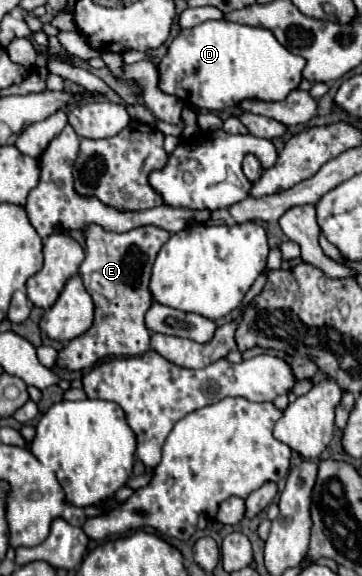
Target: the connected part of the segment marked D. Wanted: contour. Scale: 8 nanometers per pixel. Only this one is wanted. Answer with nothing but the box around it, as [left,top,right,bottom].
[158,19,304,111]

